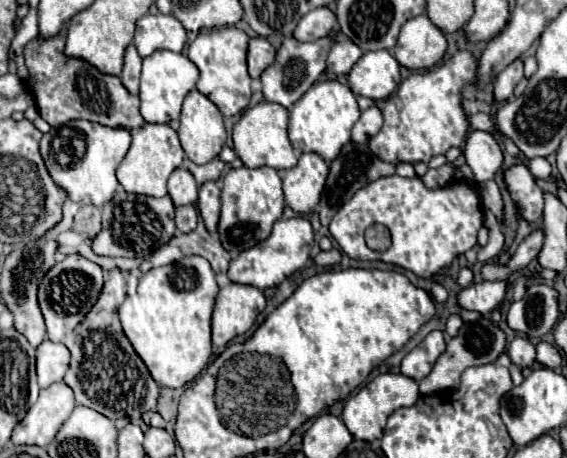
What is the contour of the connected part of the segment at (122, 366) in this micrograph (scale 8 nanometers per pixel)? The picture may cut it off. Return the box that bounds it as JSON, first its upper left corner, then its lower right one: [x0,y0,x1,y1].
[63,269,159,421]

